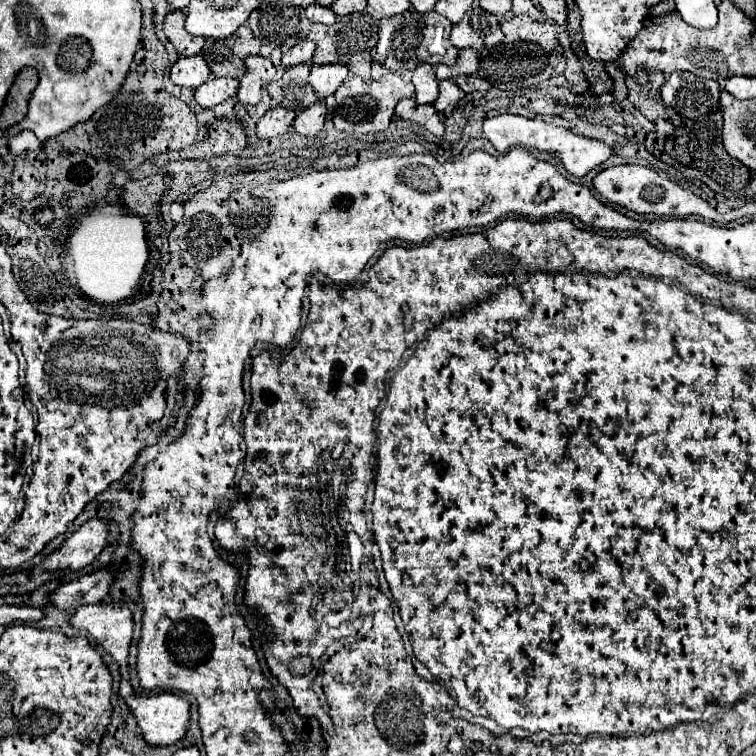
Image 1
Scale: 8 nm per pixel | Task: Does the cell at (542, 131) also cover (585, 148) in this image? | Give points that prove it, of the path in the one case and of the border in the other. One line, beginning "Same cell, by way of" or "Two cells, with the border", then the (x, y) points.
Same cell, by way of (564, 140)

